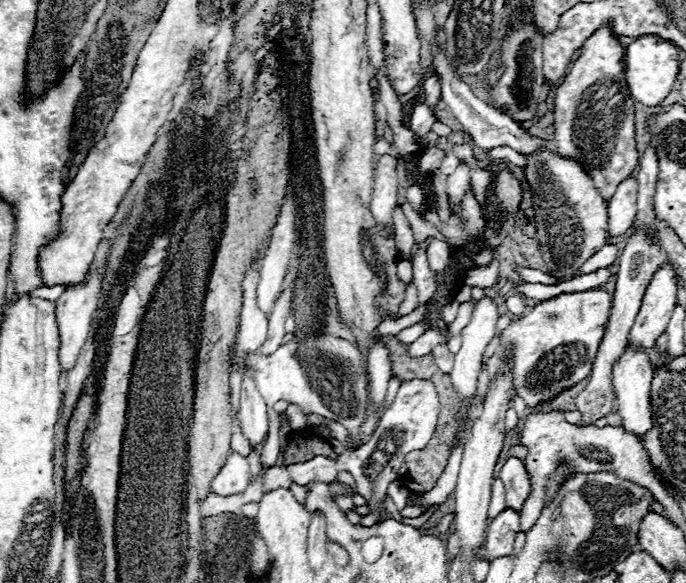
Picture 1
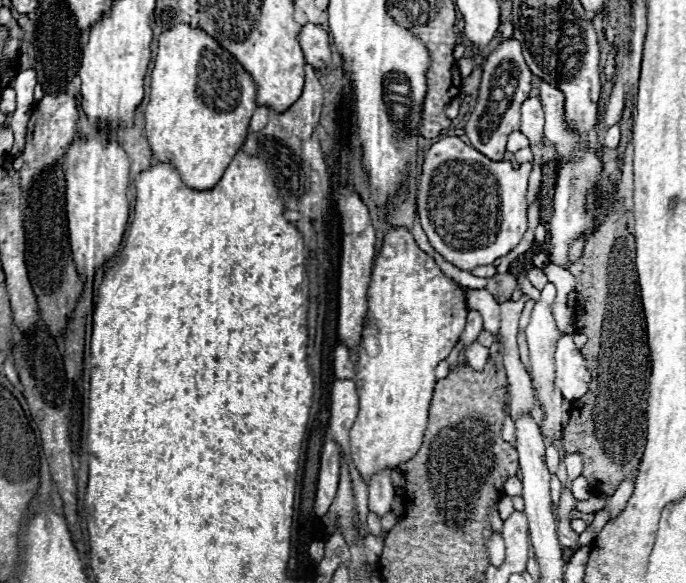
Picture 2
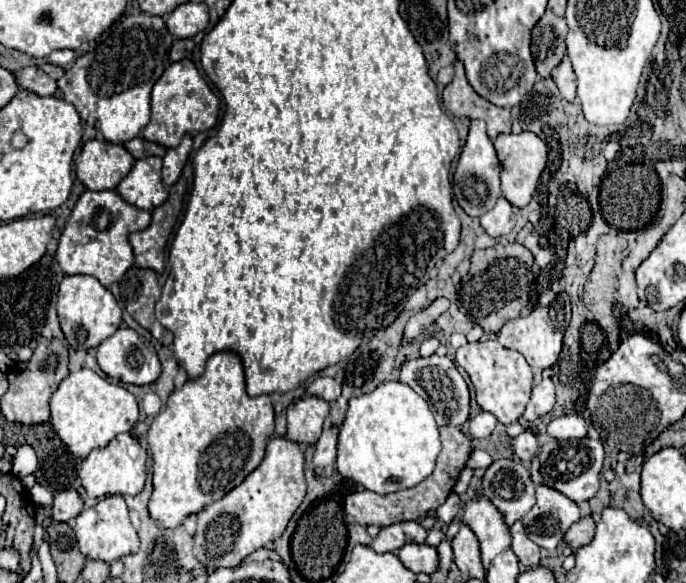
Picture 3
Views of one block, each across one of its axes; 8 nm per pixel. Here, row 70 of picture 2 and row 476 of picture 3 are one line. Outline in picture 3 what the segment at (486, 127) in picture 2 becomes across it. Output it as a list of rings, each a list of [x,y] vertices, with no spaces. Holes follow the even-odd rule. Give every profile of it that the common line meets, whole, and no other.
[[[496,460],[486,468],[482,494],[500,510],[508,526],[520,520],[536,502],[530,472],[514,460]]]

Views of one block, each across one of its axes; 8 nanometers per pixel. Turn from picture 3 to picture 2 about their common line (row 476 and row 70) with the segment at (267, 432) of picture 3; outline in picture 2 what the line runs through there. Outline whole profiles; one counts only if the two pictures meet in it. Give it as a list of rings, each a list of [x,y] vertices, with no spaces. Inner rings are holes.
[[[176,24],[172,30],[164,32],[160,38],[158,38],[158,56],[156,56],[156,62],[154,62],[154,70],[152,70],[152,76],[150,76],[150,102],[146,106],[146,138],[148,138],[148,144],[150,144],[150,152],[152,156],[158,160],[158,162],[164,162],[164,164],[174,164],[174,168],[178,170],[182,182],[192,188],[192,190],[212,190],[226,166],[230,164],[230,160],[236,156],[236,152],[242,148],[246,136],[248,136],[248,122],[254,114],[254,110],[258,108],[256,106],[256,86],[250,78],[250,74],[236,62],[236,58],[232,54],[228,54],[214,38],[210,38],[206,32],[202,30],[192,30],[188,24]]]

